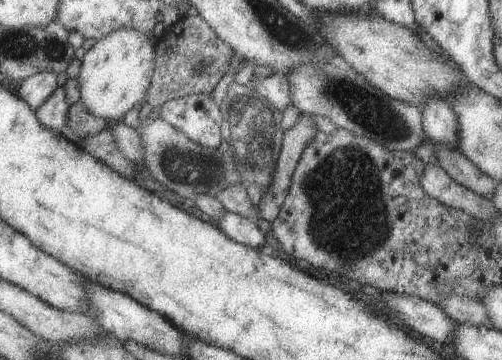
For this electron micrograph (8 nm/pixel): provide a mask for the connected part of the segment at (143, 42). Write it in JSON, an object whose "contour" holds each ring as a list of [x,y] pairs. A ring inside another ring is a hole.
{"contour":[[[120,28],[100,38],[82,58],[82,68],[78,74],[80,84],[80,100],[88,108],[90,114],[106,120],[108,124],[116,124],[122,116],[134,106],[142,104],[144,96],[152,84],[154,76],[154,36]]]}

